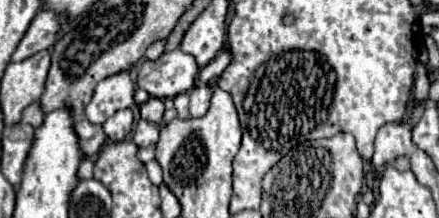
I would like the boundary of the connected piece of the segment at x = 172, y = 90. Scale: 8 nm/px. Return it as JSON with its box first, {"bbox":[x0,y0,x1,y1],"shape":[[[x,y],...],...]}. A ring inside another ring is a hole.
{"bbox":[137,50,199,98],"shape":[[[171,50],[157,60],[143,60],[137,76],[137,86],[153,98],[175,98],[195,86],[199,66],[193,56]]]}

